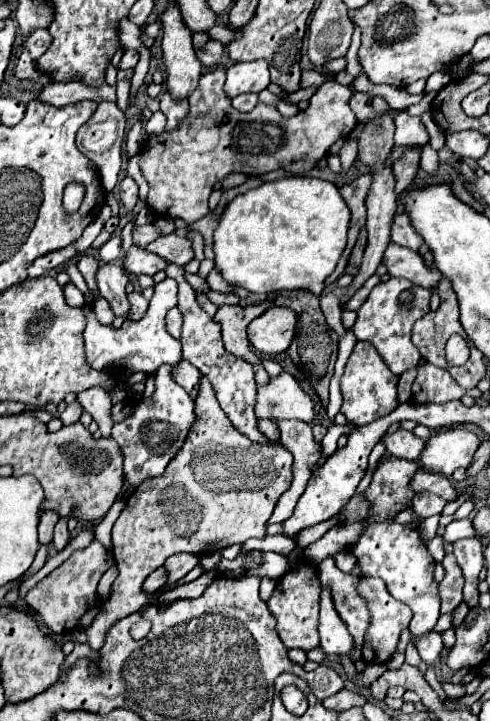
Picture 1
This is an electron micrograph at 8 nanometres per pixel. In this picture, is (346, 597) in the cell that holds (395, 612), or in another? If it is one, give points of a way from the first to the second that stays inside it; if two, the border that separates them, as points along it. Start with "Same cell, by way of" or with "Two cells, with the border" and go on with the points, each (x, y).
Two cells, with the border (362, 658), (362, 646), (364, 645), (364, 634), (368, 627), (369, 612), (363, 598), (359, 597), (359, 594), (356, 592), (356, 586), (363, 578)

